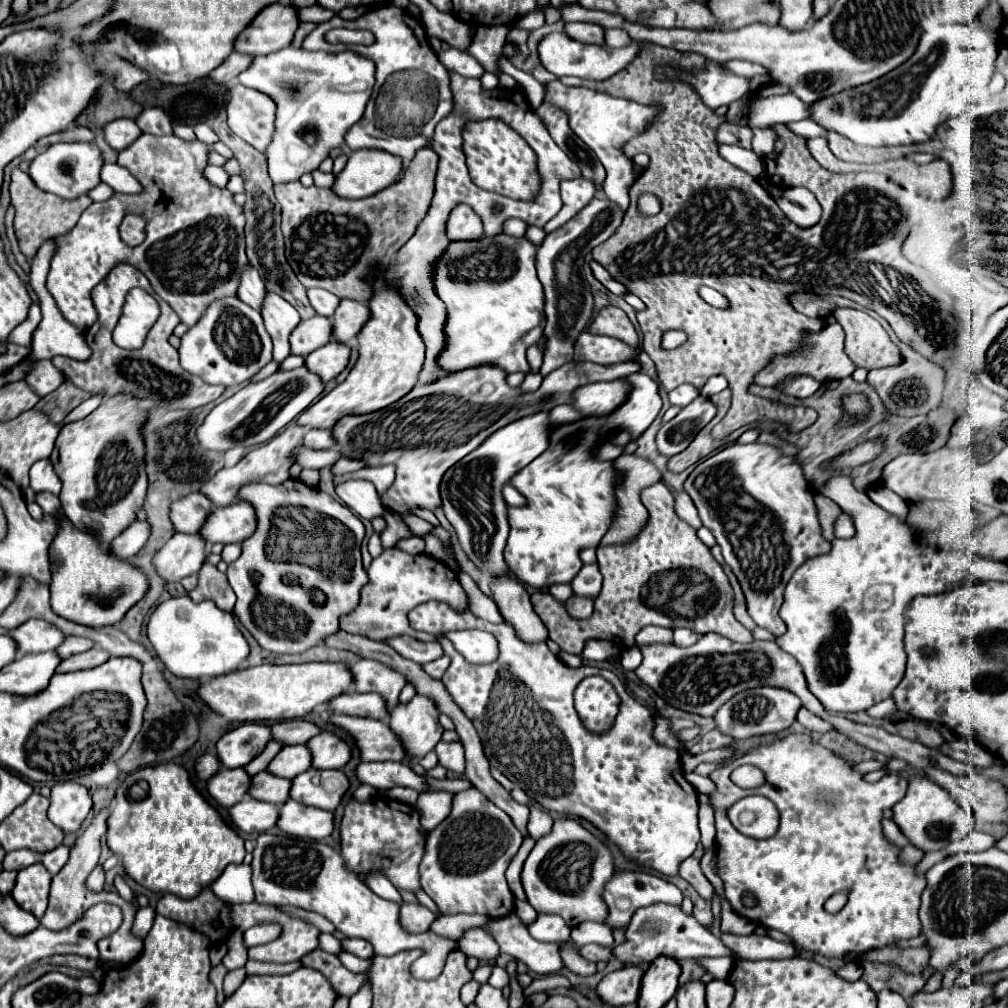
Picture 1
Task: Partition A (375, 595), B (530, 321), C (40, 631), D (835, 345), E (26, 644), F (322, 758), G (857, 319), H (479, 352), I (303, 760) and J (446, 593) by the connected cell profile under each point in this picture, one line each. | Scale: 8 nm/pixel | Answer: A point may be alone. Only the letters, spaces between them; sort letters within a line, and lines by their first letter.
A J
B H
C E
D
F
G
I

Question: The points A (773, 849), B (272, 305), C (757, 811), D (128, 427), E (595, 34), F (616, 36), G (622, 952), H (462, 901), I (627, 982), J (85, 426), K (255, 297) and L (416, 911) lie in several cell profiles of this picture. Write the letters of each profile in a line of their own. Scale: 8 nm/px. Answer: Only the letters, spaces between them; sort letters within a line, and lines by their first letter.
A
B
C
D J
E
F
G
H
I
K
L

